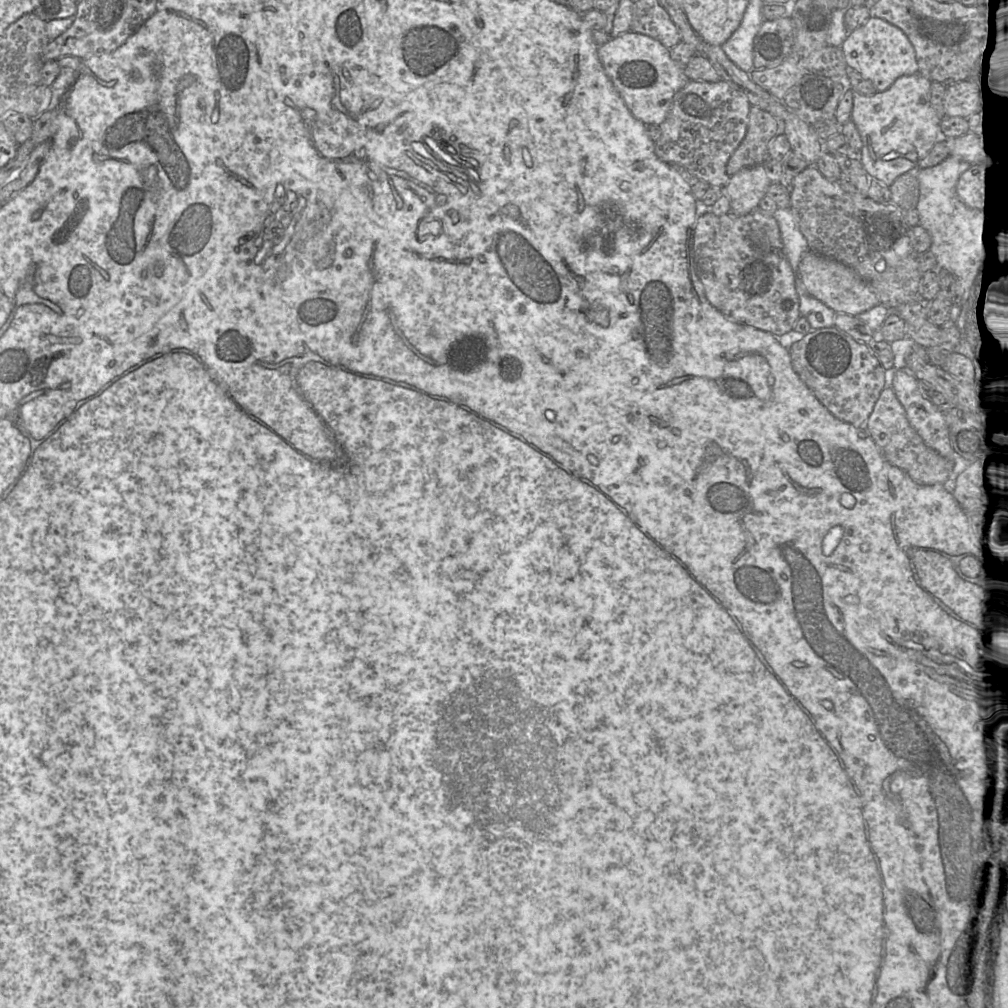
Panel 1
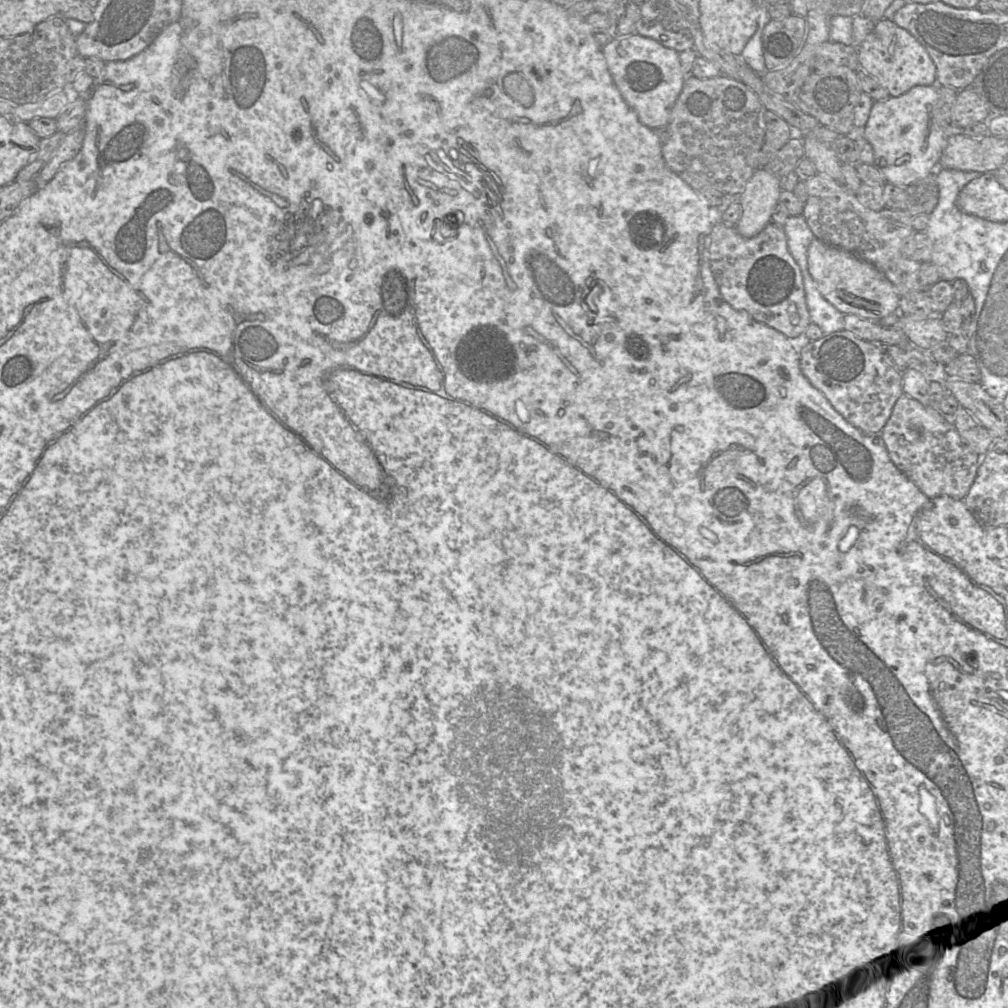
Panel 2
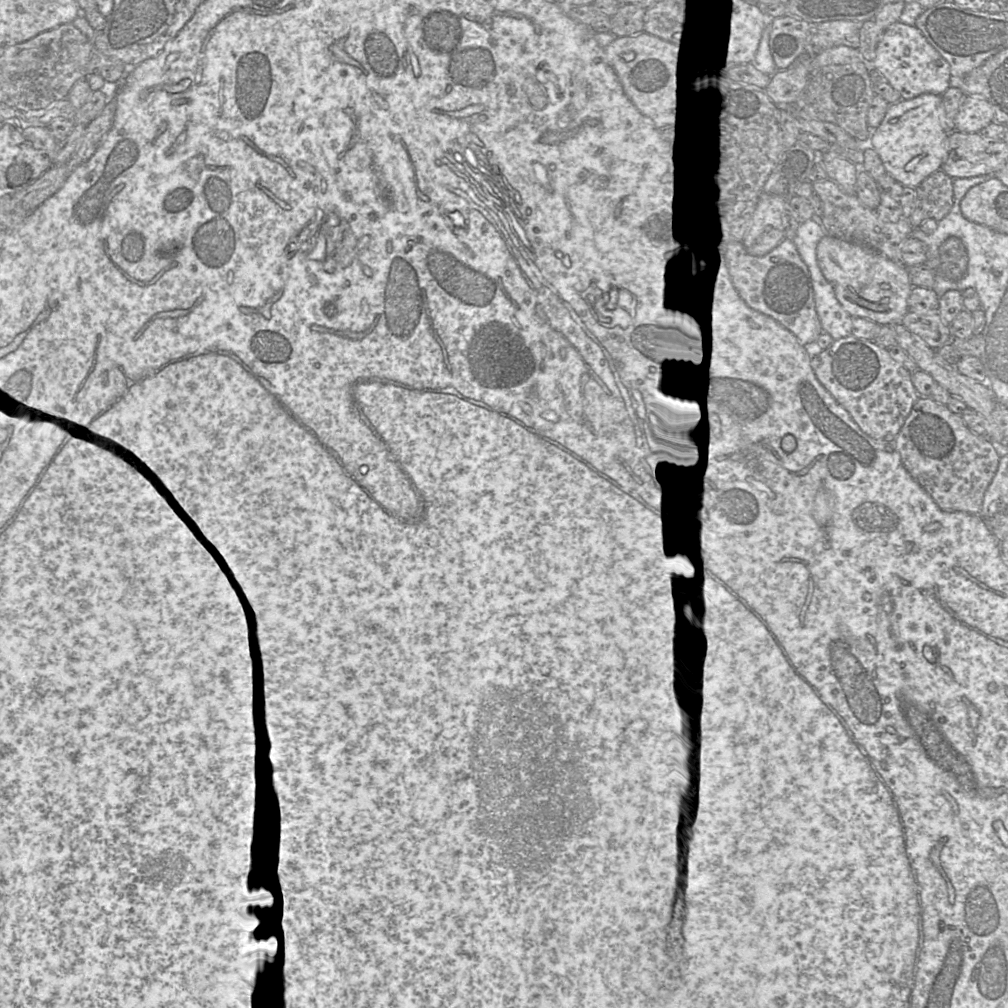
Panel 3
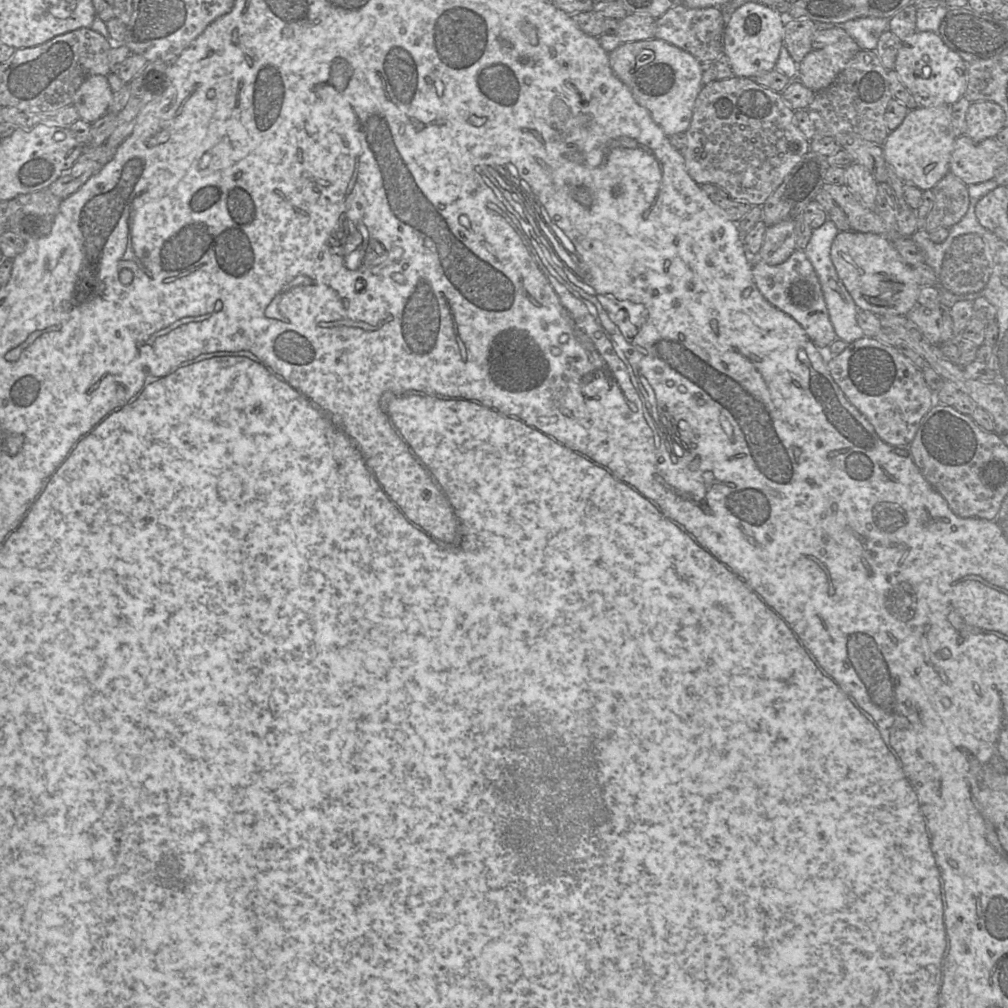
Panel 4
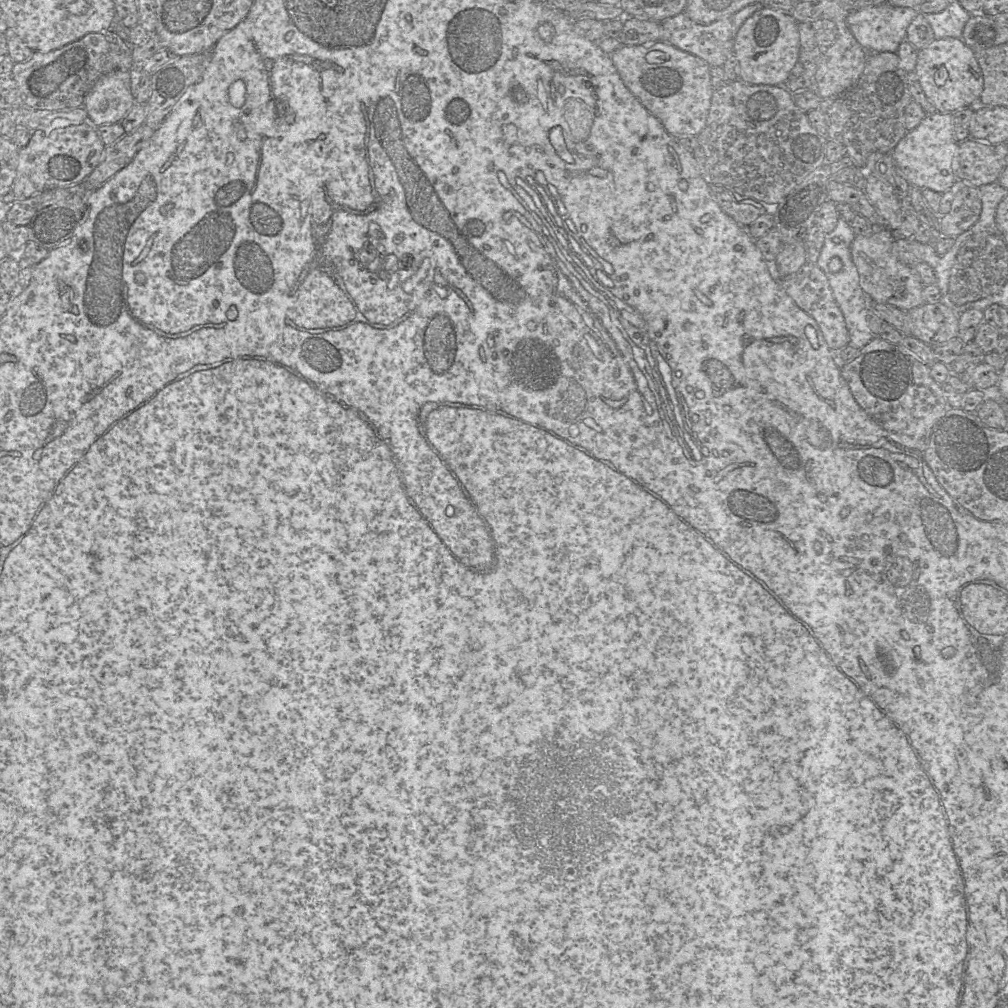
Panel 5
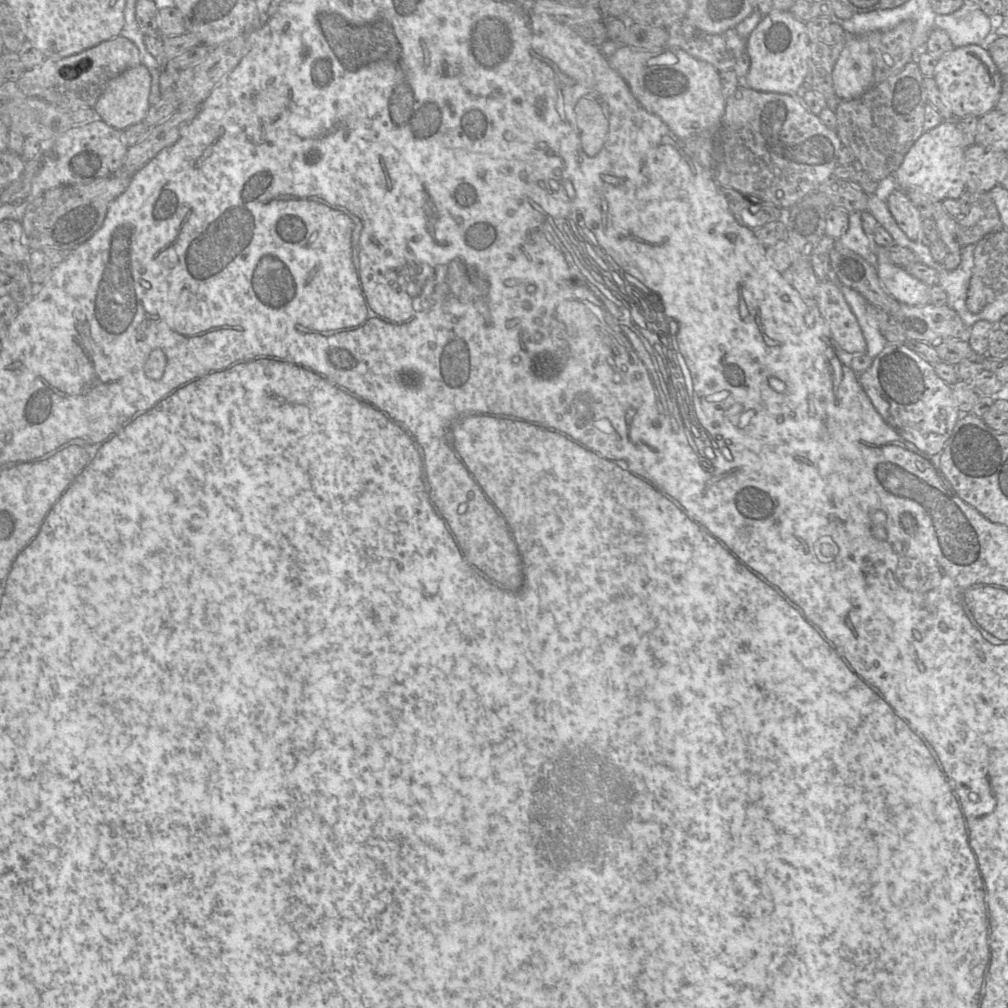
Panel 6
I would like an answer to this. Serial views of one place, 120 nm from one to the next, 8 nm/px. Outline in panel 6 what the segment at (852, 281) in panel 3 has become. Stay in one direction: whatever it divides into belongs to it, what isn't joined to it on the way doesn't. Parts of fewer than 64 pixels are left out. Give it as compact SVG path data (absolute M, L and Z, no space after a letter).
M879 262L876 269L885 290L898 302L915 306L929 303L928 286L910 275L904 267L889 262Z

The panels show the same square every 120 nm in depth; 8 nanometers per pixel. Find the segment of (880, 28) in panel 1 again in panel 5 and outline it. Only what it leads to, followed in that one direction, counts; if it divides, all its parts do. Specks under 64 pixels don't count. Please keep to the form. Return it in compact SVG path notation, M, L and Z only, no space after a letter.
M961 38L935 39L918 50L918 59L913 73L927 99L939 113L952 114L978 105L983 90L982 72L975 52Z

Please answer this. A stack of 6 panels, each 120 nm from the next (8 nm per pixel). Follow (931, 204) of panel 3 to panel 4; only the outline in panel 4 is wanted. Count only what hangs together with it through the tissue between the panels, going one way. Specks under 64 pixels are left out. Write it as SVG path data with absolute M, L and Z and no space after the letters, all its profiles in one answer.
M948 172L931 190L933 206L923 229L930 233L938 228L951 228L967 213L970 200L967 185Z

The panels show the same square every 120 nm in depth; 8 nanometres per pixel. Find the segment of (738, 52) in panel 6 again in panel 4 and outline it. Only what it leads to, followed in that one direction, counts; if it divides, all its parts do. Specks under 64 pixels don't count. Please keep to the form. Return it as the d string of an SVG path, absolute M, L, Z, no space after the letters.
M678 4L655 19L654 37L693 55L700 62L713 62L723 55L724 19L720 7L688 8Z

